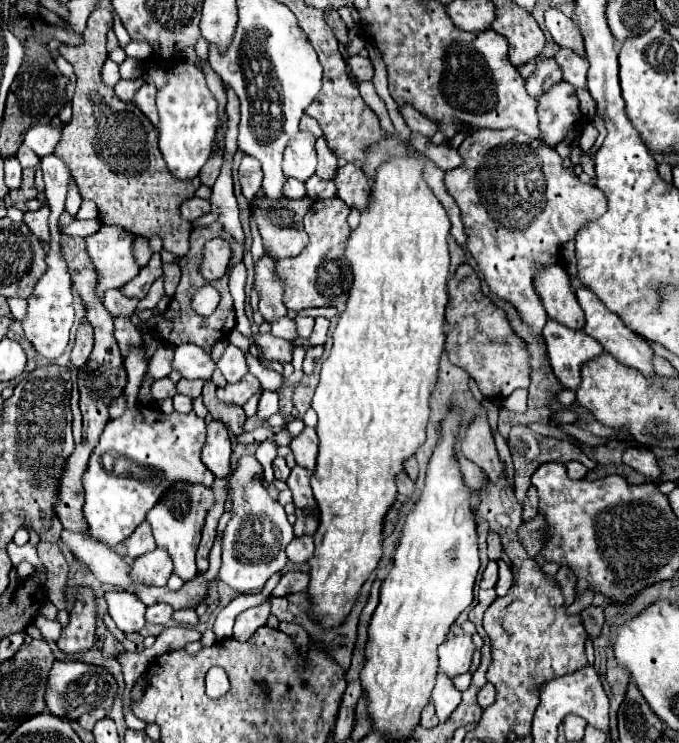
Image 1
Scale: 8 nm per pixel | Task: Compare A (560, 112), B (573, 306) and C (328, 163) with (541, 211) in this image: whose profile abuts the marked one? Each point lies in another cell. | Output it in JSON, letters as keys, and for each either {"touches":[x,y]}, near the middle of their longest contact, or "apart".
{"A":{"touches":[546,144]},"B":{"touches":[533,285]},"C":"apart"}

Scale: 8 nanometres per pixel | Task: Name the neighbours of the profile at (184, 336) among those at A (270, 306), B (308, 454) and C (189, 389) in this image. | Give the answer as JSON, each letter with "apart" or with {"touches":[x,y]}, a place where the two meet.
{"A":"apart","B":"apart","C":"apart"}

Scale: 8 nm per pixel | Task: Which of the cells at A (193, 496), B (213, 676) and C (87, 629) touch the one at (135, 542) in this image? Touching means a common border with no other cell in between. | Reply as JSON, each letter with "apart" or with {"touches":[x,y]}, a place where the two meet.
{"A":{"touches":[151,532]},"B":"apart","C":"apart"}

